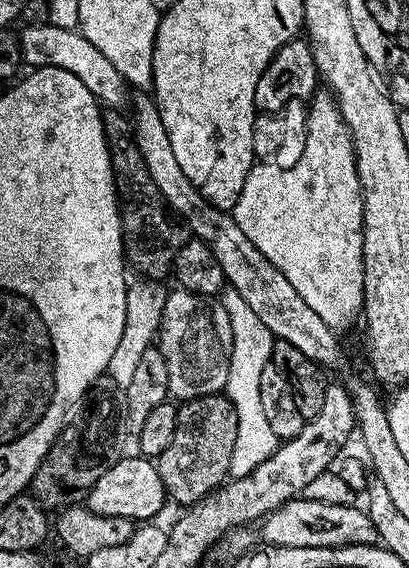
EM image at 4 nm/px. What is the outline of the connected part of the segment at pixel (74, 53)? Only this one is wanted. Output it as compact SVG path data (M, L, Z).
M62 24L28 25L22 30L19 33L21 58L26 66L29 64L33 69L43 66L62 67L63 70L70 71L86 84L87 89L97 97L98 102L108 108L119 109L124 102L125 104L128 102L129 91L122 75L81 32L68 29Z

